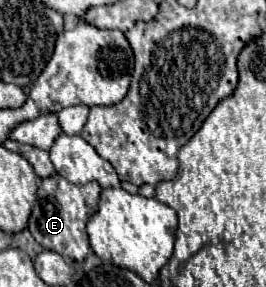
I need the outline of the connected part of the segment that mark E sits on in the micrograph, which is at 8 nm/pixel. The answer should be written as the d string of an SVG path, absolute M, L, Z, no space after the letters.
M58 174L44 178L38 186L38 202L32 210L28 230L36 238L36 242L42 244L46 250L54 250L64 258L82 262L86 258L86 254L90 252L86 222L96 212L98 198L100 198L98 182L88 182L84 186L76 186Z

